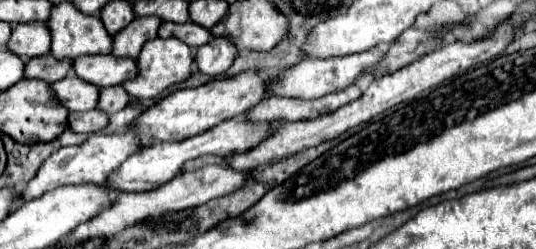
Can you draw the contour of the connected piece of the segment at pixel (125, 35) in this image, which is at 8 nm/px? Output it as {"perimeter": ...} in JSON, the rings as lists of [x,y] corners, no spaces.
{"perimeter":[[[137,16],[127,28],[115,34],[115,44],[111,54],[137,58],[143,44],[157,36],[159,26],[161,26],[161,20],[155,16]]]}

